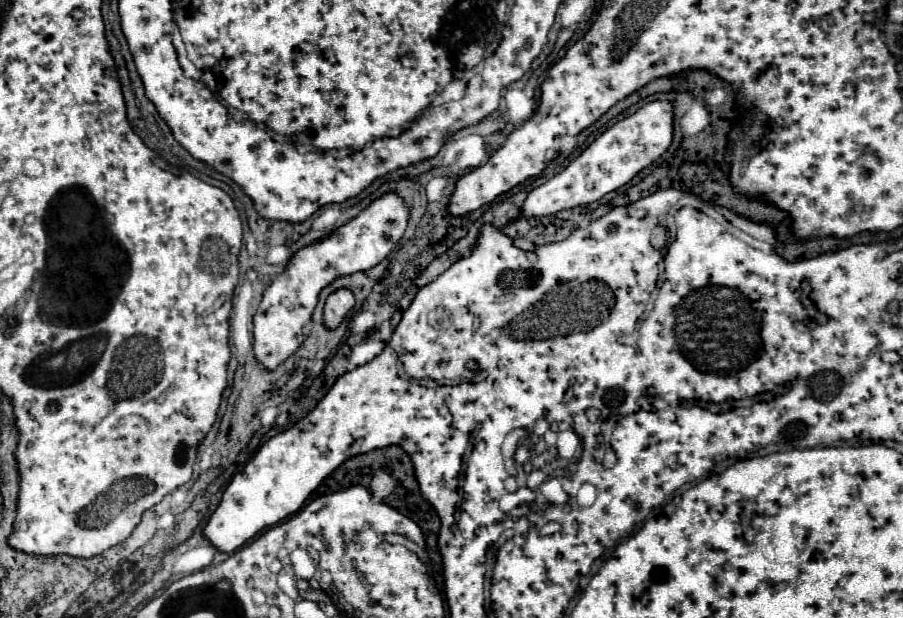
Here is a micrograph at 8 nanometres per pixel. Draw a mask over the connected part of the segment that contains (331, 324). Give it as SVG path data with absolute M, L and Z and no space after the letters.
M339 288L335 292L331 292L325 300L325 308L323 308L323 318L325 318L325 326L327 328L337 328L343 318L347 316L347 312L353 308L355 304L355 296L349 288Z

